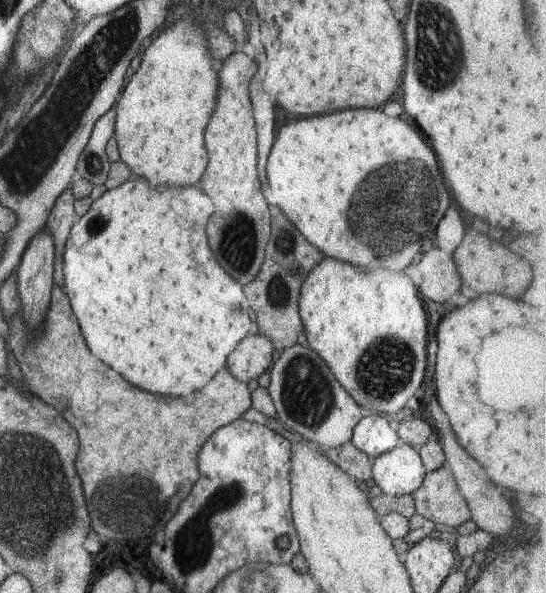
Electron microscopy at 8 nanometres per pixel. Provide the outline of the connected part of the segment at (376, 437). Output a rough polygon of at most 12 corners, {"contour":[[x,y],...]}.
{"contour":[[383,415],[357,421],[350,442],[376,458],[399,439]]}

